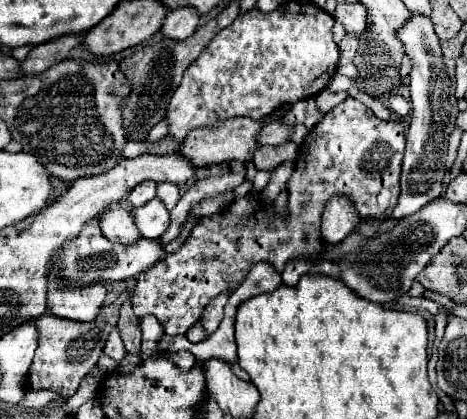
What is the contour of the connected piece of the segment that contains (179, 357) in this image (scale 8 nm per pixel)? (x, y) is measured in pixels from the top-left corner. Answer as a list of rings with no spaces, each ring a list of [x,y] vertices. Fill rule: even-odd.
[[[181,350],[179,352],[174,353],[163,353],[160,352],[160,357],[167,357],[172,360],[175,364],[177,364],[182,370],[191,370],[195,365],[196,358],[189,351]]]

